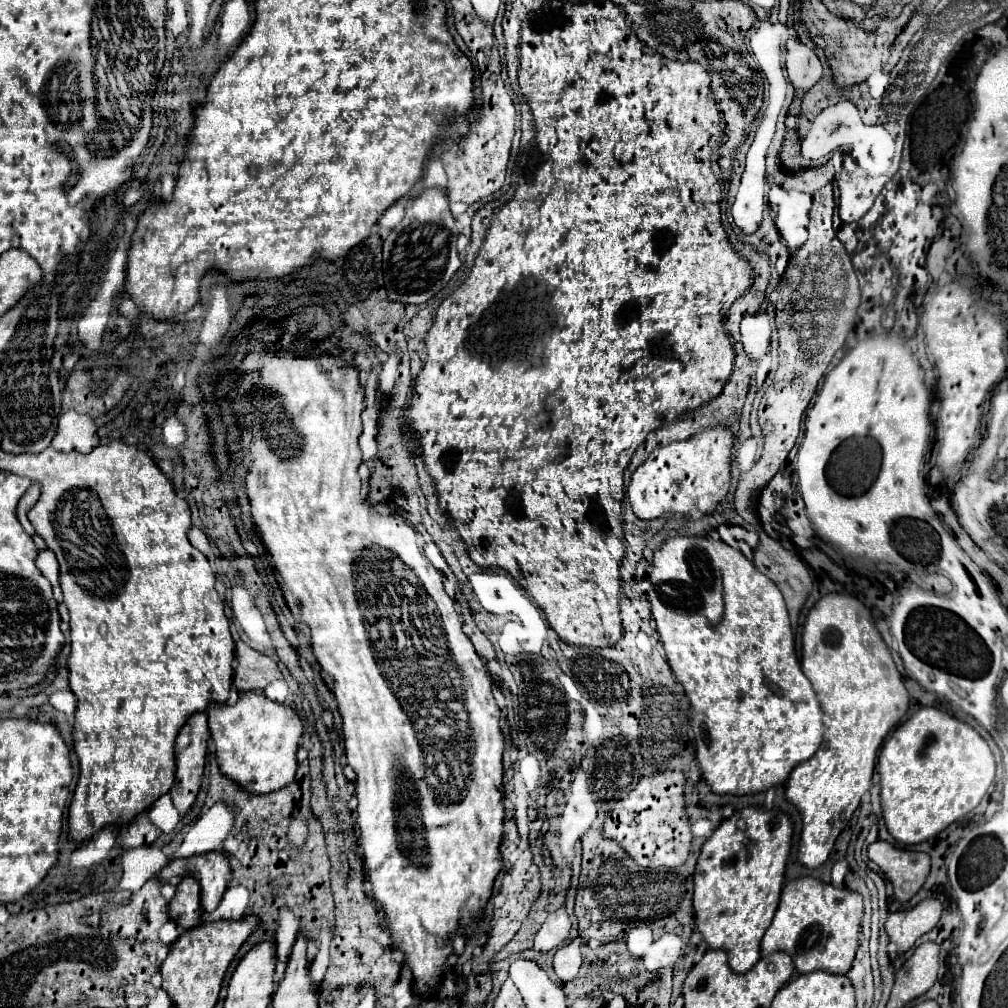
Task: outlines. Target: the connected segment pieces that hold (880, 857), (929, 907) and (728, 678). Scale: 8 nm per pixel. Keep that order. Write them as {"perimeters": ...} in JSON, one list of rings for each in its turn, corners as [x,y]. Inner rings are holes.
{"perimeters":[[[[874,841],[868,847],[868,857],[886,873],[894,885],[898,901],[908,901],[926,881],[930,873],[930,855],[898,849],[886,841]]],[[[924,899],[912,909],[894,911],[886,921],[886,933],[890,941],[898,943],[900,951],[908,951],[918,937],[936,927],[942,915],[942,903],[938,899]]],[[[676,533],[664,539],[654,551],[650,581],[652,589],[648,599],[652,603],[652,617],[658,625],[660,641],[694,709],[692,729],[696,733],[696,757],[702,777],[714,793],[736,795],[766,791],[774,783],[784,781],[798,763],[810,759],[818,751],[824,723],[820,701],[794,653],[794,635],[782,593],[738,549],[704,535]],[[712,609],[722,609],[722,617],[714,617]]]]}

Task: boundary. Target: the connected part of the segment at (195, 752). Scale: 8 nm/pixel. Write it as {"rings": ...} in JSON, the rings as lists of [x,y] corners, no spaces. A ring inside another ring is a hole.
{"rings":[[[198,711],[194,713],[186,725],[180,729],[176,739],[176,781],[170,789],[170,797],[184,815],[200,789],[202,771],[206,763],[206,739],[210,737],[206,713]]]}

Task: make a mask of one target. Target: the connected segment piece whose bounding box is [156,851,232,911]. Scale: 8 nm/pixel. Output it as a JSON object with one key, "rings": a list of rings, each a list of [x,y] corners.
{"rings":[[[210,851],[202,855],[192,855],[192,857],[180,857],[172,859],[160,873],[158,881],[162,885],[178,885],[182,877],[192,875],[200,881],[202,887],[202,909],[204,911],[214,911],[228,887],[228,881],[232,877],[230,869],[230,859],[226,853]]]}

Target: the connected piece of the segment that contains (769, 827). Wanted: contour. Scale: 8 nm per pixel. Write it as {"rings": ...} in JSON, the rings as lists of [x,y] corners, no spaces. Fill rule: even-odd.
{"rings":[[[746,807],[722,821],[704,843],[694,873],[694,913],[710,949],[724,949],[732,971],[746,973],[760,959],[760,941],[778,909],[794,825],[780,809]]]}

